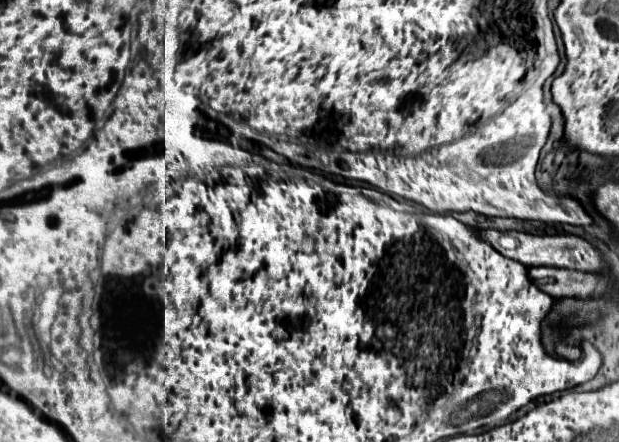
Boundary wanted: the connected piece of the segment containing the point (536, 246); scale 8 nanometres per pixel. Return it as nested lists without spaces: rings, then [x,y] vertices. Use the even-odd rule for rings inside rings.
[[[479,229],[477,235],[487,241],[495,251],[503,257],[523,263],[525,267],[545,265],[545,267],[563,267],[563,269],[577,269],[577,271],[599,271],[603,269],[603,259],[597,249],[575,235],[529,235],[521,231],[499,231],[499,229]]]

